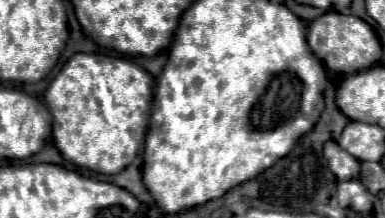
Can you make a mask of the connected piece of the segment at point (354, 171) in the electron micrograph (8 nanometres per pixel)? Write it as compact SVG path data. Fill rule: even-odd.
M327 141L325 143L323 155L327 157L329 169L337 175L339 181L347 181L347 179L359 177L359 165L361 163L355 157L351 157L345 149L341 149L335 141Z

